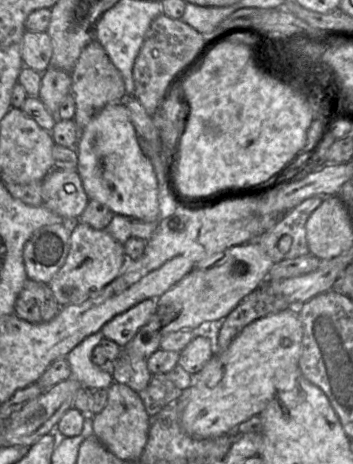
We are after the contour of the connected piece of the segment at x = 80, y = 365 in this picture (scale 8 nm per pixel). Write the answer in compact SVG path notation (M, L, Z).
M101 331L89 335L77 346L75 346L66 359L71 368L71 376L78 380L81 385L92 389L108 389L114 382L112 367L114 361L107 359L103 365L96 365L92 362L93 349L99 345L104 335Z

